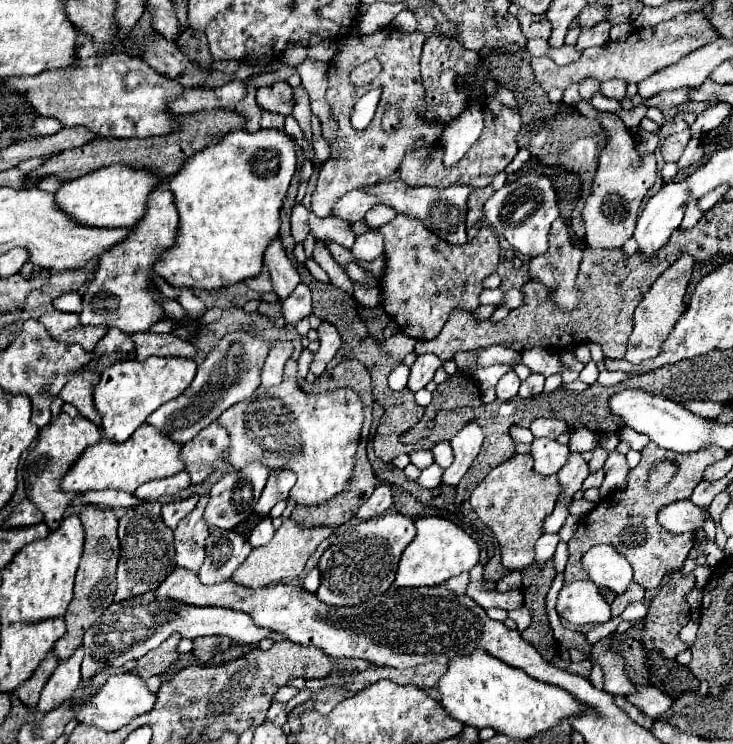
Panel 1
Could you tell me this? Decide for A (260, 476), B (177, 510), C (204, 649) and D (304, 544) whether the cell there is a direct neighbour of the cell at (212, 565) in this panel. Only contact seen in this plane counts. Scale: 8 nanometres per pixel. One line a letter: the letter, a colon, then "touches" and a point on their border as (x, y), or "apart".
A: touches (221, 528)
B: apart
C: apart
D: touches (241, 563)

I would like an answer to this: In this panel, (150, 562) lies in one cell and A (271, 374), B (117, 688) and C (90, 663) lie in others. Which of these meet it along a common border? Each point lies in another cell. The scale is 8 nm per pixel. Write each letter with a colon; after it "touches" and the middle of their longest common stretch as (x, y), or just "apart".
A: apart
B: apart
C: touches (134, 596)

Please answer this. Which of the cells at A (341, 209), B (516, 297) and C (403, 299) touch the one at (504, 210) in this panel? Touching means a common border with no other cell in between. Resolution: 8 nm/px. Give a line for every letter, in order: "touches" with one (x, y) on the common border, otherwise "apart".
A: apart
B: apart
C: touches (493, 230)

